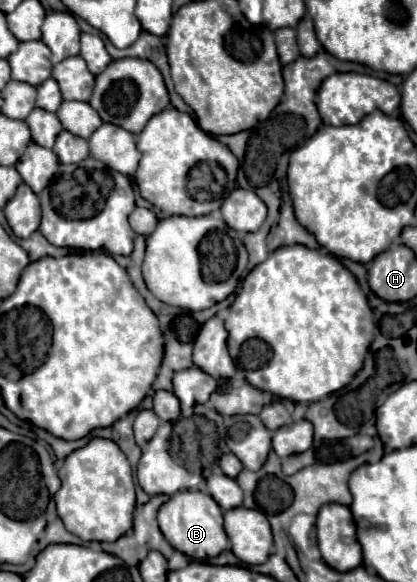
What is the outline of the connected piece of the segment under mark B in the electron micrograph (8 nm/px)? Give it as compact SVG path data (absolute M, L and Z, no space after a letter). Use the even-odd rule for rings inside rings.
M180 491L172 495L158 511L158 525L166 541L192 559L210 559L230 549L230 541L222 527L220 505L202 491Z

